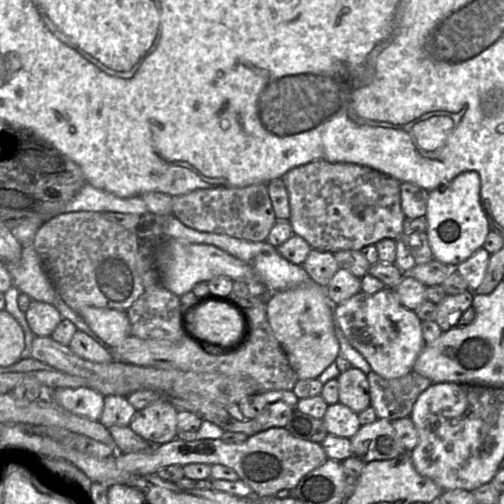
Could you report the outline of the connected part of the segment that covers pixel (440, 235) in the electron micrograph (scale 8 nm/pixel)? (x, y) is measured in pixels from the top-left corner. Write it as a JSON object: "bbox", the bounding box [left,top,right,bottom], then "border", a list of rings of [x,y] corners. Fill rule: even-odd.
{"bbox":[426,171,490,267],"border":[[[466,171],[446,184],[429,192],[426,218],[427,236],[434,259],[457,267],[483,247],[490,231],[480,196],[480,176],[476,171]]]}

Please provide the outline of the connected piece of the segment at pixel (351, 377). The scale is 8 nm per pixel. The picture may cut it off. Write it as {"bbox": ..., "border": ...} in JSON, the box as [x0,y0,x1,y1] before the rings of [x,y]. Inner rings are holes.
{"bbox":[337,367,370,413],"border":[[[351,367],[337,377],[339,402],[355,413],[370,406],[370,386],[367,375],[359,368]]]}

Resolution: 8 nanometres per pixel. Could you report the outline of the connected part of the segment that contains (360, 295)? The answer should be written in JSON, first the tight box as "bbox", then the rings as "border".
{"bbox":[334,287,425,379],"border":[[[385,287],[376,293],[358,292],[334,308],[335,324],[350,344],[362,354],[371,370],[385,379],[402,377],[413,366],[425,346],[421,320],[406,308],[395,288]]]}

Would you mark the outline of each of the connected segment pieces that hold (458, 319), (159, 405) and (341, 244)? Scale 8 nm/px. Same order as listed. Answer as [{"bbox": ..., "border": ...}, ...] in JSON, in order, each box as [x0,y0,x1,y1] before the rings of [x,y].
[{"bbox":[435,290,475,331],"border":[[[467,290],[456,295],[446,295],[437,303],[435,321],[444,331],[462,327],[473,321],[475,309],[473,308],[474,291]]]},{"bbox":[129,400,178,445],"border":[[[158,400],[136,411],[129,427],[151,445],[176,439],[178,410],[167,400]]]},{"bbox":[282,161,406,253],"border":[[[314,161],[289,170],[282,178],[288,192],[293,235],[303,238],[312,249],[332,253],[361,250],[382,239],[399,239],[404,233],[406,216],[401,208],[401,182],[392,176],[365,165]]]}]

